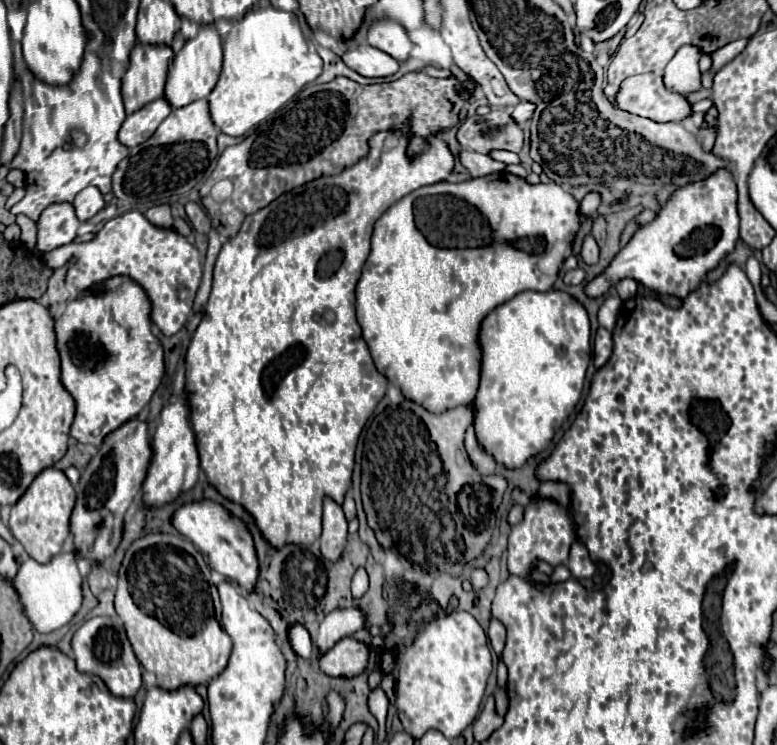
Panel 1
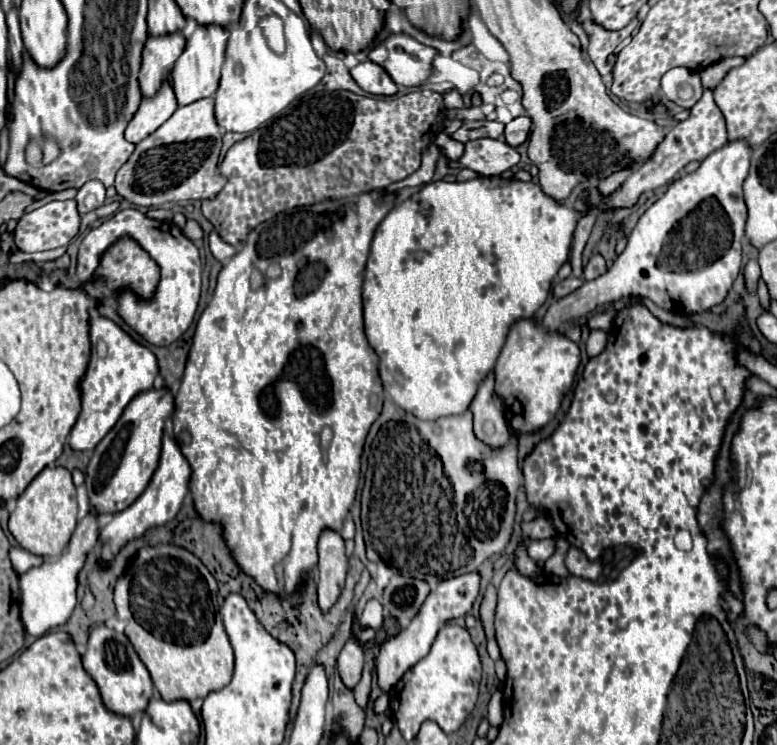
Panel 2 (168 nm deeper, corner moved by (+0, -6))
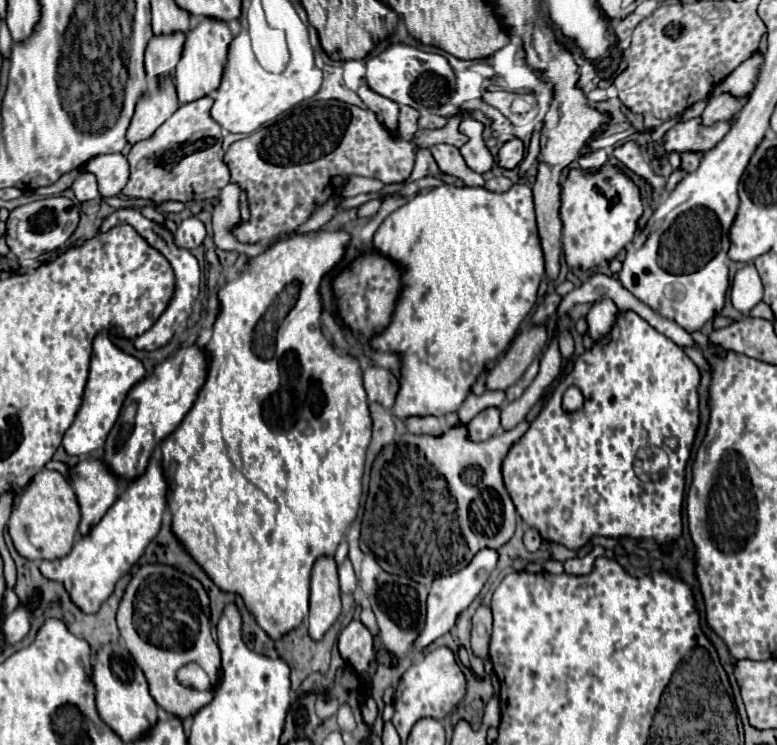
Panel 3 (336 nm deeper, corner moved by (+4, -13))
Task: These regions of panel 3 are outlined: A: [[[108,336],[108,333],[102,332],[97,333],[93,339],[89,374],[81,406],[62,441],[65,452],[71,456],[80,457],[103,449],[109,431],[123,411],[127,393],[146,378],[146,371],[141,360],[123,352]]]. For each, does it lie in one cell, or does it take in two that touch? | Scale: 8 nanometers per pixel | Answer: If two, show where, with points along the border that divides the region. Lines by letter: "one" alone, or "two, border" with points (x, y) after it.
A: one

